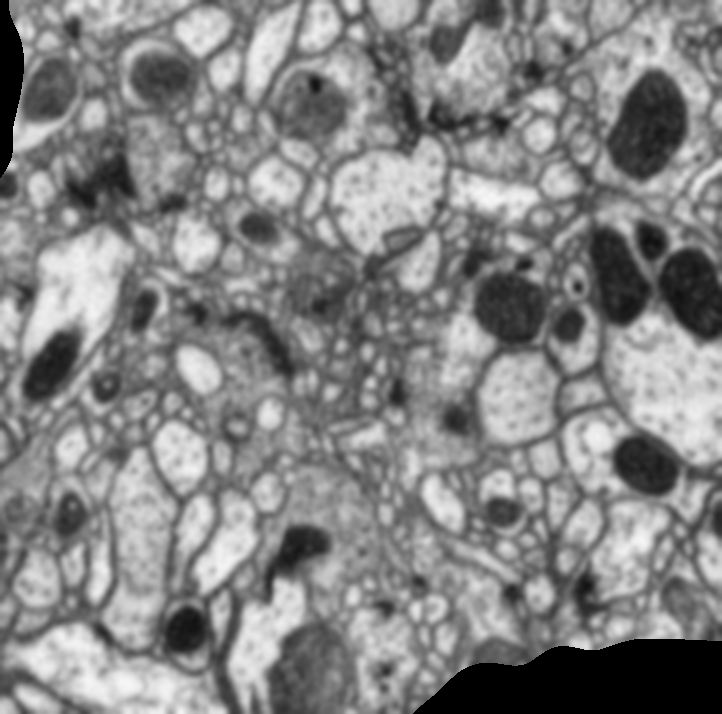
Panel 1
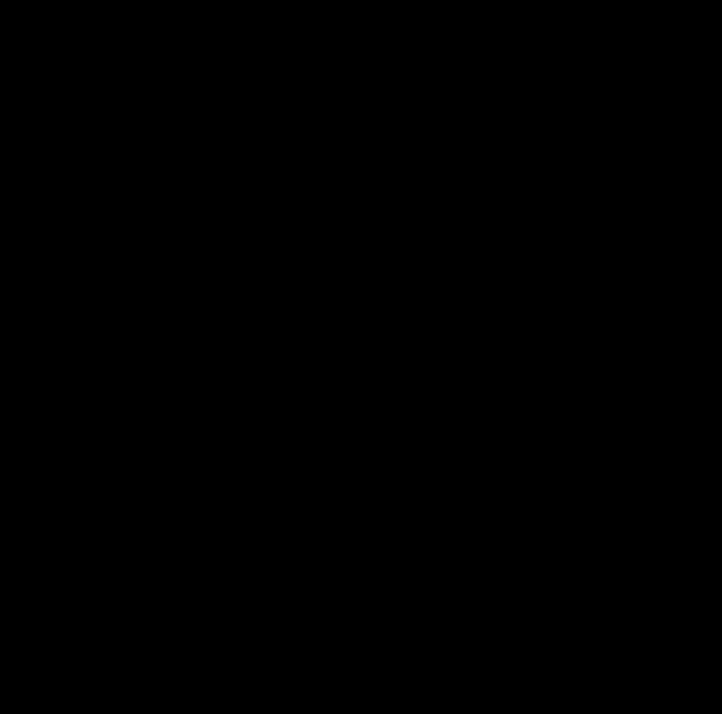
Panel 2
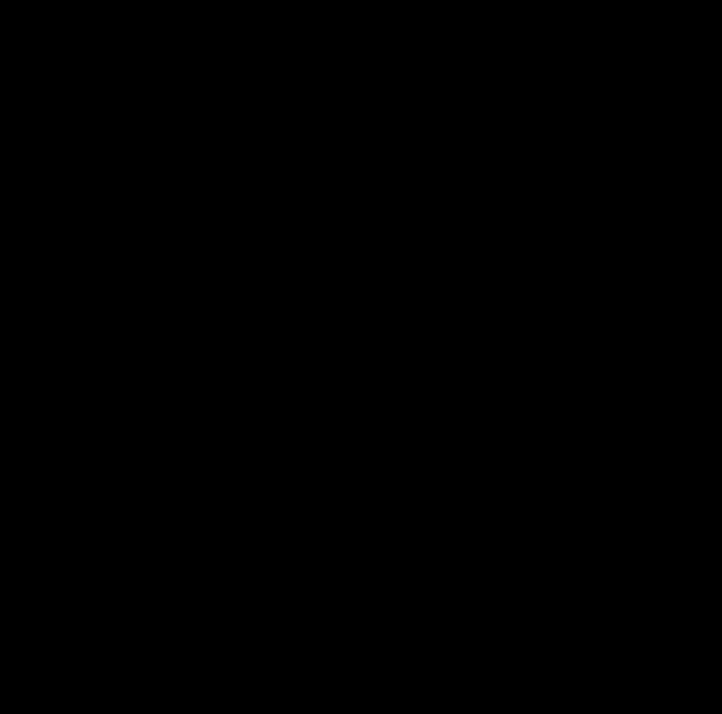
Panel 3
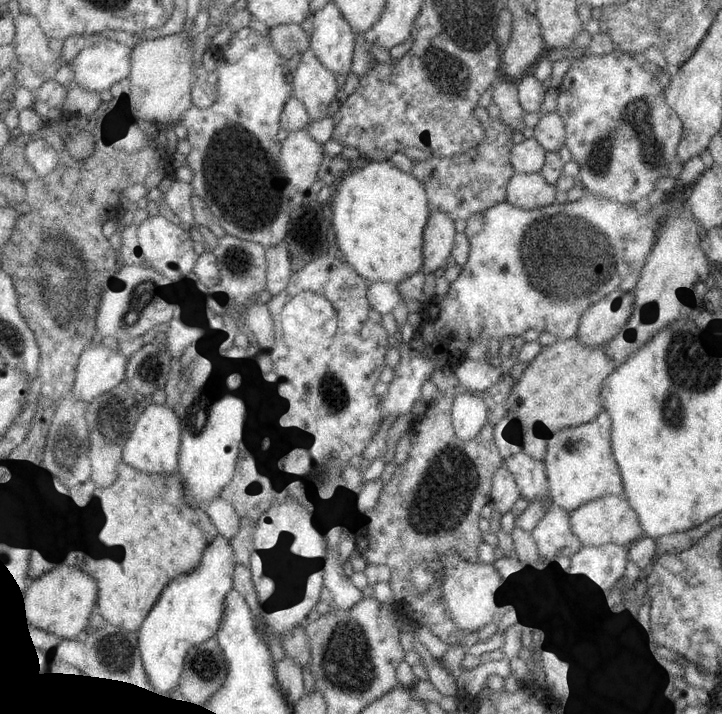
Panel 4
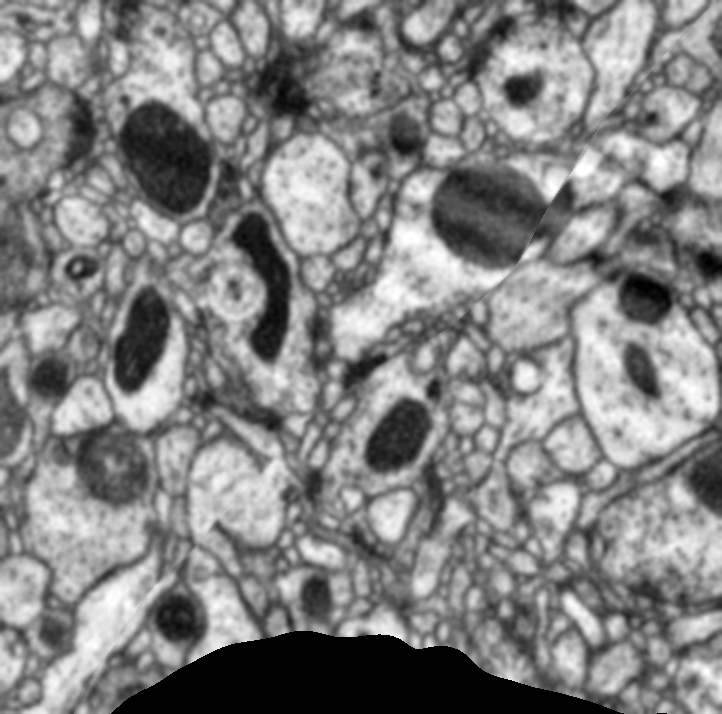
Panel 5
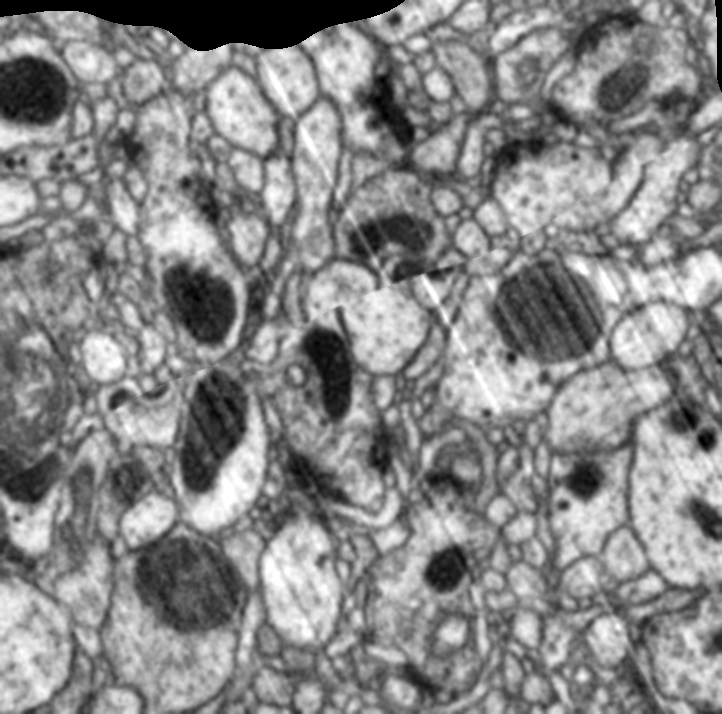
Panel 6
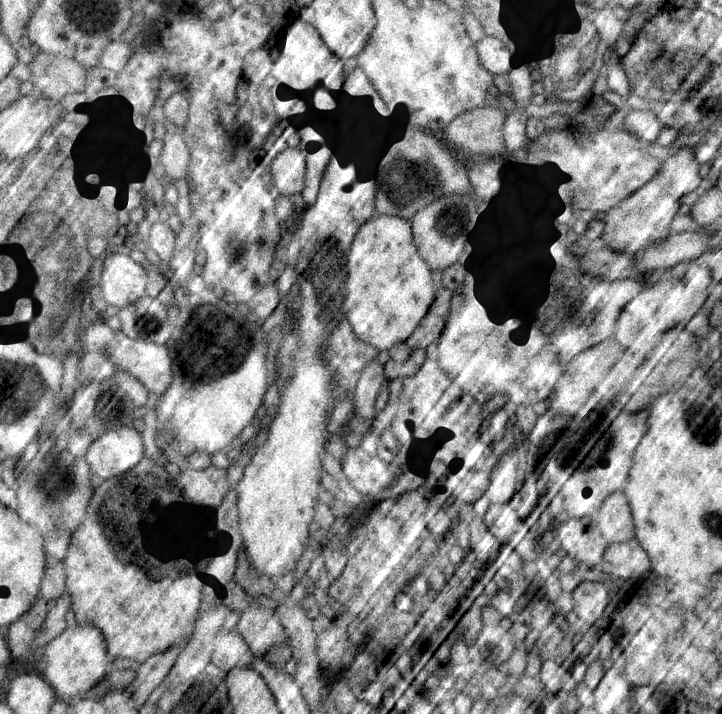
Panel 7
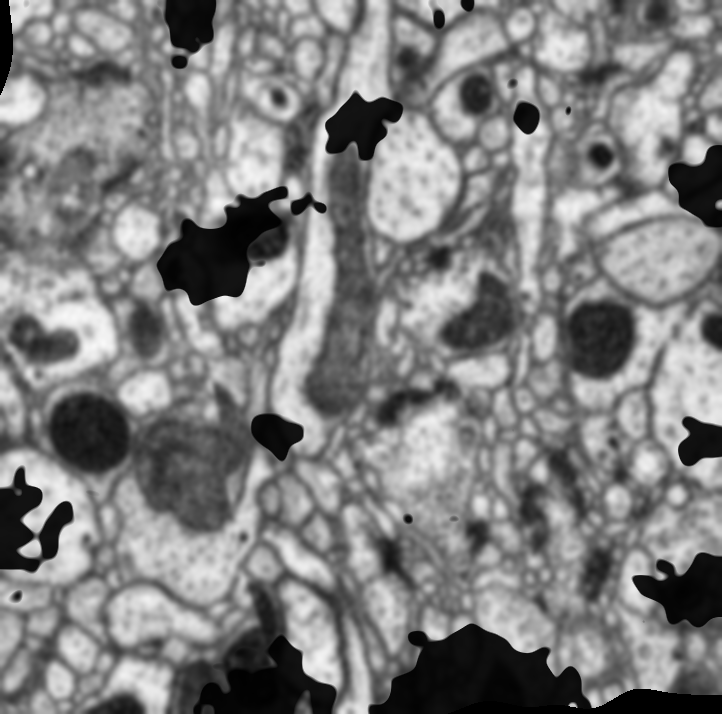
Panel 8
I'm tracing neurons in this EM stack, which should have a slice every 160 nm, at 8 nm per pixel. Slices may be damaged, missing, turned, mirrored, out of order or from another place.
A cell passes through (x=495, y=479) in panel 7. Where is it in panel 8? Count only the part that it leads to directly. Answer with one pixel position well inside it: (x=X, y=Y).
(x=545, y=335)

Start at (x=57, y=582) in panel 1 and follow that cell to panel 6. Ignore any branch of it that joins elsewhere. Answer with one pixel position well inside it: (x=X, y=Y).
(x=114, y=713)

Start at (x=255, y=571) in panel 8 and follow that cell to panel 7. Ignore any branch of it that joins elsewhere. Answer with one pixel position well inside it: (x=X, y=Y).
(x=231, y=653)

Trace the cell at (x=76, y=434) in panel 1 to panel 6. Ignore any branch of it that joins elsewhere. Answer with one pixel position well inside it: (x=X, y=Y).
(x=133, y=426)

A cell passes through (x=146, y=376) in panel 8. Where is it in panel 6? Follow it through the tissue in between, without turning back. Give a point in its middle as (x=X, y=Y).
(x=152, y=519)

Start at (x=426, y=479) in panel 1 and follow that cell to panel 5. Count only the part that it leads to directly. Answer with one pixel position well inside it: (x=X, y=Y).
(x=434, y=552)

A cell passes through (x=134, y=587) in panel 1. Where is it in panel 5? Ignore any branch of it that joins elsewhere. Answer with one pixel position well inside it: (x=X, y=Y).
(x=90, y=507)

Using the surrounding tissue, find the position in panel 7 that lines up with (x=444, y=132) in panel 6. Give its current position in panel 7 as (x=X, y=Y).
(x=493, y=97)

